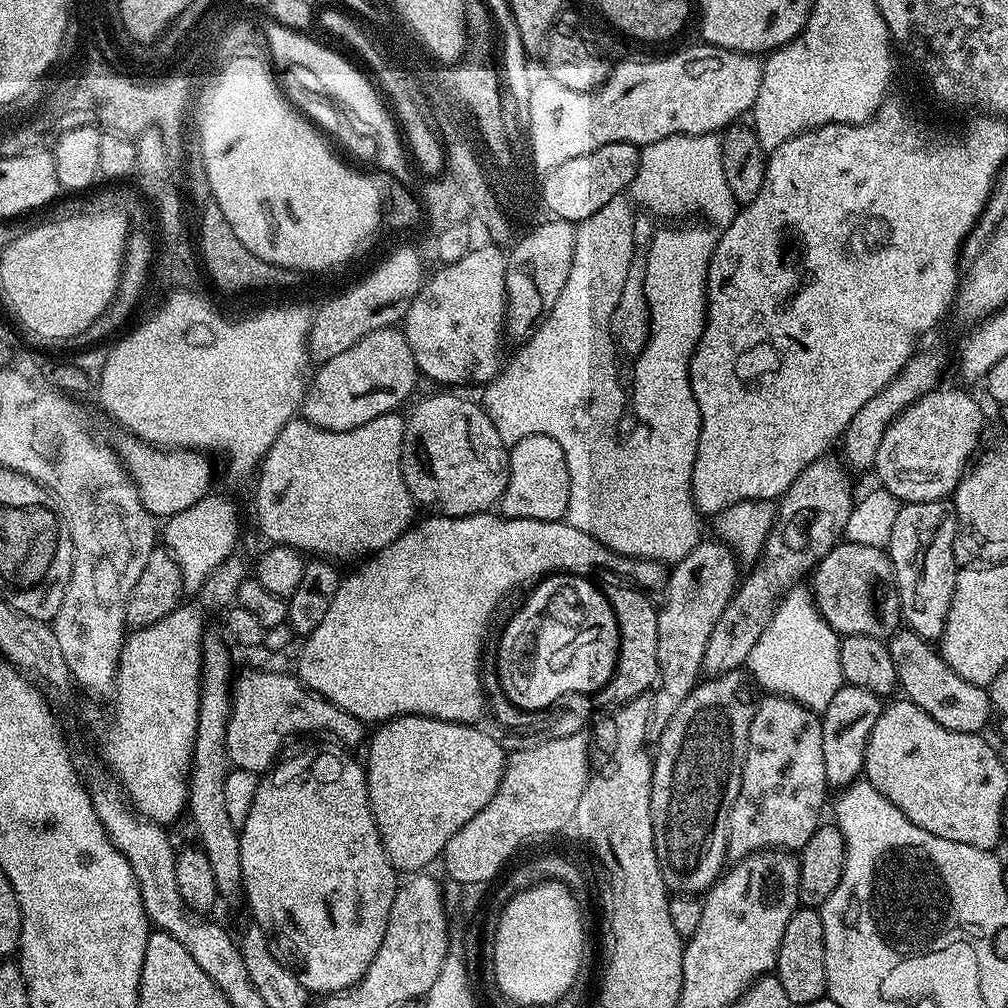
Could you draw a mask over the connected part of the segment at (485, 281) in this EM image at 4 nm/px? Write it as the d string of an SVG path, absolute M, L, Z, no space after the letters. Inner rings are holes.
M484 242L481 248L469 248L458 262L437 267L437 272L425 279L402 321L404 337L410 342L421 377L429 376L440 386L483 386L500 373L500 336L502 340L505 335L505 259L505 253L497 245Z

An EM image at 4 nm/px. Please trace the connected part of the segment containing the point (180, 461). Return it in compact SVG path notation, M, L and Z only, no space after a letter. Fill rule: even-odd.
M128 434L118 444L120 460L128 469L133 484L153 518L167 518L194 506L199 500L209 495L212 484L212 464L207 455L195 448L155 448L144 440L138 440Z

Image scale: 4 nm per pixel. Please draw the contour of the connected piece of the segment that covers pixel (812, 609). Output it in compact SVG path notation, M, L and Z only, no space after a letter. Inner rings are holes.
M807 587L791 588L776 607L770 626L762 630L762 638L750 650L746 668L753 681L765 693L788 696L820 714L834 694L846 684L840 661L841 637L822 618L816 601Z

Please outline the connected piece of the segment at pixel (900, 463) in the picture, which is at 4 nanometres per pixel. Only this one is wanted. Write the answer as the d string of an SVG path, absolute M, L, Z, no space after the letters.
M944 387L918 398L882 434L874 473L882 487L904 504L948 500L981 447L984 412L979 402L960 388Z

